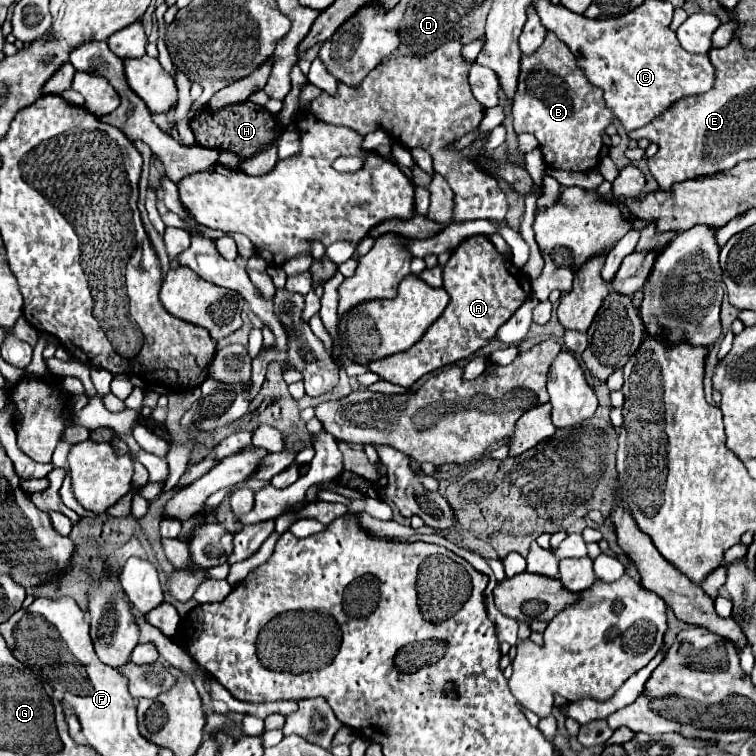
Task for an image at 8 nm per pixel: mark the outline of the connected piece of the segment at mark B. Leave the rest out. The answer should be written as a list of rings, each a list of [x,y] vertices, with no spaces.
[[[550,31],[546,33],[546,39],[536,53],[532,53],[530,57],[522,57],[518,91],[512,101],[512,115],[514,115],[516,133],[532,133],[538,139],[546,165],[550,169],[566,169],[566,171],[590,171],[598,167],[600,151],[604,147],[602,133],[614,121],[612,111],[608,111],[604,103],[604,91],[588,83],[584,69],[578,67],[572,51],[568,51],[568,45]]]

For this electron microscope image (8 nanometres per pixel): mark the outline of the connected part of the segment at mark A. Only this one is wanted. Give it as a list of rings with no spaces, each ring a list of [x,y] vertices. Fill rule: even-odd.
[[[474,235],[464,239],[444,265],[444,289],[450,295],[450,303],[424,333],[424,337],[404,353],[370,363],[370,371],[378,373],[390,383],[410,387],[428,371],[474,355],[478,349],[496,339],[498,329],[524,303],[526,295],[530,293],[530,281],[526,279],[526,285],[522,285],[514,275],[514,267],[508,265],[490,239],[486,235]]]

